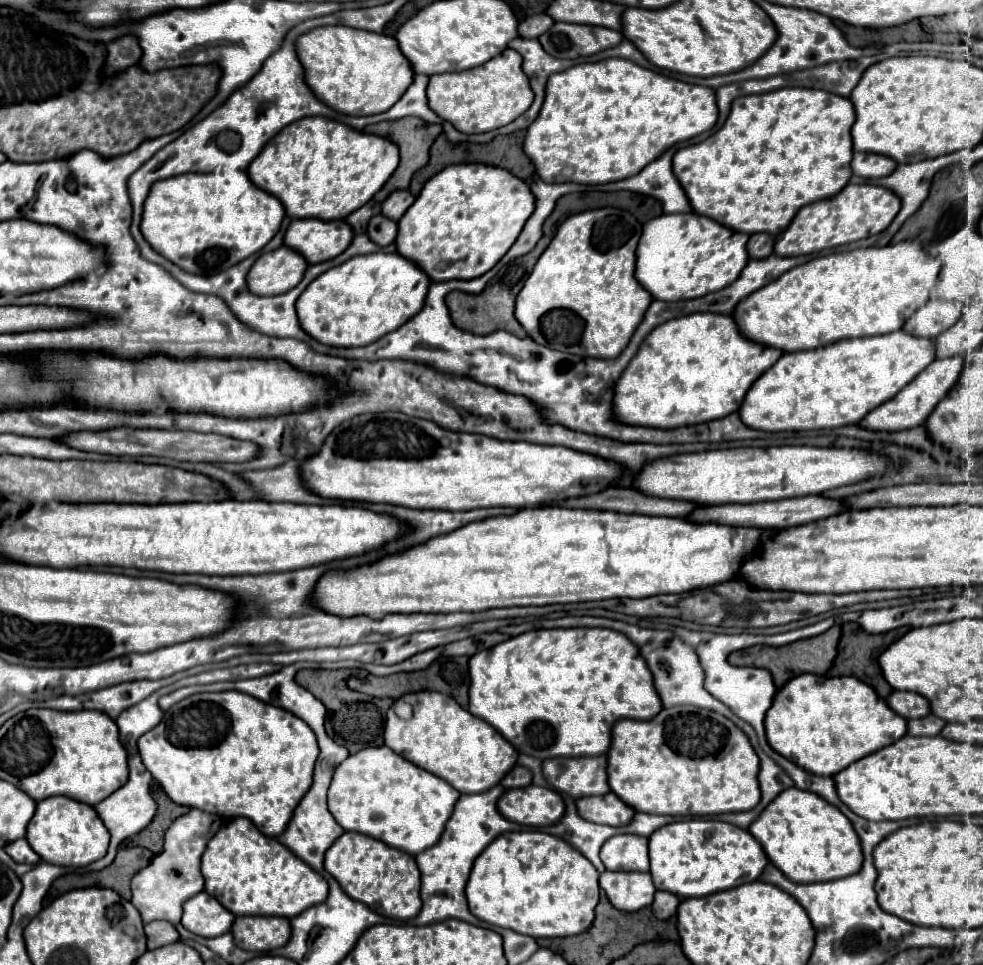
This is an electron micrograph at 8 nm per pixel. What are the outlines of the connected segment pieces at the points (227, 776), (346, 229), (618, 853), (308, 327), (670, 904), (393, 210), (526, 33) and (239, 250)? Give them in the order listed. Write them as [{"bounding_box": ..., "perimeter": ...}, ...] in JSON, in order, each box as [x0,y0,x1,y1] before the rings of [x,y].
[{"bounding_box":[137,691,319,837],"perimeter":[[[239,691],[197,693],[179,701],[165,713],[155,729],[147,731],[137,741],[137,745],[145,767],[161,783],[171,801],[221,817],[247,817],[259,831],[271,837],[285,831],[295,807],[311,789],[319,755],[317,737],[303,719]]]},{"bounding_box":[285,219,355,265],"perimeter":[[[293,219],[285,233],[285,243],[291,249],[297,249],[307,263],[315,265],[335,255],[343,253],[355,233],[351,225],[343,219],[323,221],[323,219]]]},{"bounding_box":[601,835,649,871],"perimeter":[[[617,835],[601,847],[601,861],[609,871],[649,871],[647,839]]]},{"bounding_box":[297,253,431,347],"perimeter":[[[399,253],[357,255],[319,275],[297,299],[301,327],[317,341],[333,347],[369,345],[407,323],[425,305],[431,279]]]},{"bounding_box":[651,891,681,919],"perimeter":[[[657,891],[651,909],[653,909],[653,915],[657,919],[669,919],[677,913],[679,903],[681,903],[681,899],[677,895],[673,895],[669,891]]]},{"bounding_box":[383,189,415,221],"perimeter":[[[401,189],[401,191],[393,191],[385,201],[383,201],[383,215],[387,215],[393,221],[399,221],[403,217],[403,213],[413,205],[415,197],[411,191]]]},{"bounding_box":[519,13,555,37],"perimeter":[[[541,13],[541,15],[533,15],[533,17],[527,17],[519,23],[519,35],[521,37],[539,37],[543,35],[543,31],[547,31],[551,25],[555,23],[555,19],[551,19],[551,15],[547,13]]]},{"bounding_box":[141,169,285,275],"perimeter":[[[227,169],[227,174],[221,173],[183,173],[177,177],[169,177],[157,181],[149,197],[145,201],[141,231],[145,239],[175,265],[191,271],[195,275],[213,275],[225,271],[227,267],[247,259],[249,255],[261,251],[279,231],[285,209],[279,199],[267,195],[267,191],[255,187],[247,172],[243,169]]]}]

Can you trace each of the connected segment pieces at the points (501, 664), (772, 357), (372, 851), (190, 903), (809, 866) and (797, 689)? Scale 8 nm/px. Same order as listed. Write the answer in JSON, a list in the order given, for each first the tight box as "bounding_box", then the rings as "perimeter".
[{"bounding_box":[469,627,663,759],"perimeter":[[[599,627],[539,629],[511,637],[469,659],[469,711],[491,723],[519,753],[553,759],[597,757],[611,747],[611,727],[619,719],[649,721],[663,709],[647,661],[623,633]]]},{"bounding_box":[615,313,783,429],"perimeter":[[[691,313],[685,317],[671,319],[647,335],[643,347],[639,347],[639,355],[629,363],[627,371],[623,371],[621,379],[617,381],[615,415],[619,415],[623,423],[635,423],[643,427],[663,427],[663,429],[697,425],[727,417],[729,413],[739,411],[749,387],[769,367],[773,367],[773,363],[781,355],[783,355],[781,349],[755,343],[743,337],[731,315]]]},{"bounding_box":[325,831,421,919],"perimeter":[[[345,831],[325,853],[325,869],[339,881],[343,891],[357,901],[363,901],[373,911],[397,917],[413,919],[421,911],[421,873],[417,869],[415,857],[389,847],[363,833]]]},{"bounding_box":[181,891,235,937],"perimeter":[[[201,891],[185,901],[181,923],[195,935],[219,937],[233,927],[235,915],[231,915],[215,897]]]},{"bounding_box":[749,787,863,883],"perimeter":[[[791,787],[751,823],[749,833],[763,845],[769,861],[791,881],[815,883],[853,875],[861,869],[863,853],[851,821],[819,795]]]},{"bounding_box":[765,673,907,775],"perimeter":[[[803,673],[781,687],[765,717],[767,741],[783,757],[815,775],[837,775],[851,763],[907,735],[907,719],[895,715],[873,687],[857,677]]]}]

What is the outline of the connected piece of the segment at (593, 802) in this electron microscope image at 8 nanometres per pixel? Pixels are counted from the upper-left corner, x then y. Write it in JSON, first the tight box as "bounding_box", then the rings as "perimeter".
{"bounding_box":[577,793,635,827],"perimeter":[[[607,793],[603,797],[583,797],[577,801],[577,811],[583,819],[591,823],[621,827],[631,823],[635,809],[623,803],[615,793]]]}

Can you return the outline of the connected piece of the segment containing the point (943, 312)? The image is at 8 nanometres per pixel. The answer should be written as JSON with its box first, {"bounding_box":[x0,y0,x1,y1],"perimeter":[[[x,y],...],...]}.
{"bounding_box":[905,299,961,339],"perimeter":[[[931,299],[927,305],[923,305],[919,311],[913,313],[913,317],[905,323],[905,331],[935,339],[939,333],[947,331],[947,327],[959,321],[959,317],[961,317],[959,303]]]}

